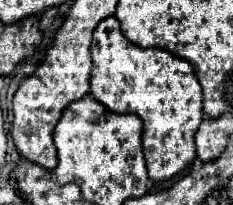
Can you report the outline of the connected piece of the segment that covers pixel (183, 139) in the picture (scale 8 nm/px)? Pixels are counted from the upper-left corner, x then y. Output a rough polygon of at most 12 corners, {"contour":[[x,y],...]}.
{"contour":[[107,17],[91,95],[143,121],[149,179],[195,159],[203,89],[189,61]]}

